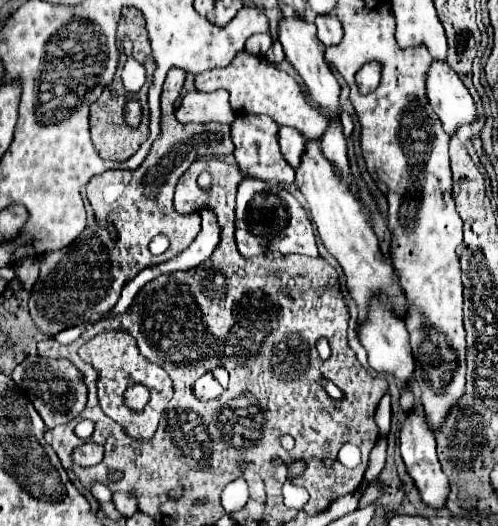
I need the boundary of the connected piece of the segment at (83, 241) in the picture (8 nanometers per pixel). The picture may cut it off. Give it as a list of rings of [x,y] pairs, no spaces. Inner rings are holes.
[[[171,68],[167,72],[163,94],[161,94],[161,134],[153,142],[151,152],[143,160],[143,176],[137,178],[129,170],[107,170],[99,176],[93,176],[87,184],[87,198],[93,206],[97,220],[111,222],[119,230],[119,240],[111,242],[109,234],[101,226],[91,226],[75,242],[57,252],[47,252],[41,256],[41,274],[31,290],[29,310],[35,326],[45,332],[61,332],[69,326],[85,326],[95,322],[99,316],[105,316],[119,300],[123,286],[133,280],[143,268],[151,264],[165,262],[181,254],[201,230],[201,216],[189,214],[181,216],[173,208],[173,186],[177,184],[181,172],[185,172],[191,160],[197,160],[205,154],[221,156],[233,152],[231,130],[227,124],[179,124],[175,118],[175,100],[181,94],[185,82],[185,72]],[[193,140],[201,140],[199,146]],[[157,234],[167,234],[171,246],[165,254],[153,256],[149,252],[149,242]]]

